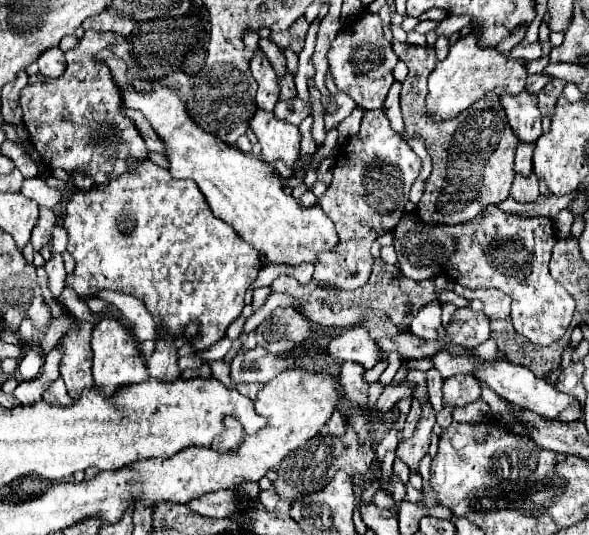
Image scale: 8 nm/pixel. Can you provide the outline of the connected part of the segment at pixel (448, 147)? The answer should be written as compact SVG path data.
M392 41L392 47L400 61L408 65L408 77L402 83L400 107L406 123L404 139L420 135L426 141L426 149L432 157L432 175L428 177L424 195L418 205L418 217L422 221L456 225L474 219L482 207L490 203L502 203L514 179L514 153L518 147L518 137L506 121L506 113L498 97L482 97L458 113L450 121L430 121L426 117L426 95L428 95L428 75L436 65L436 51L432 45L412 47L408 43Z

